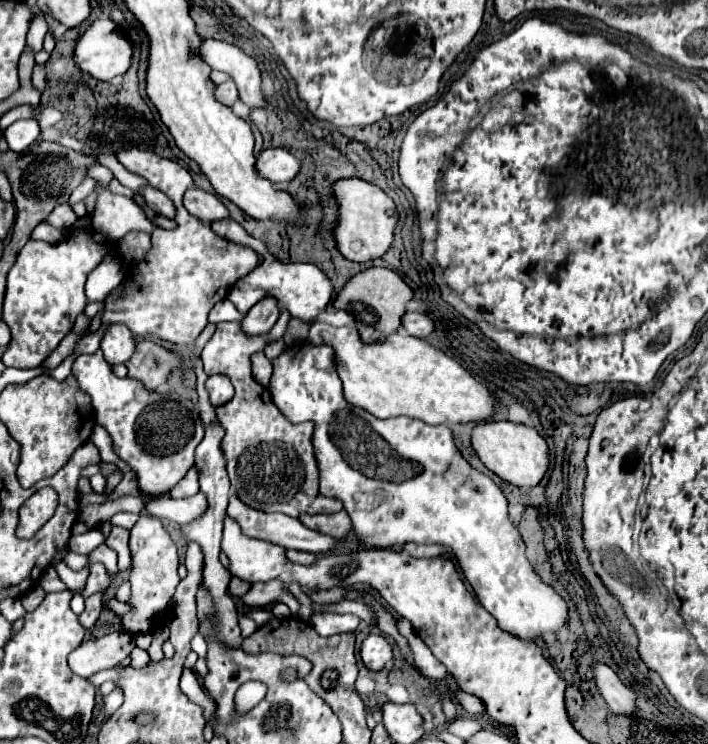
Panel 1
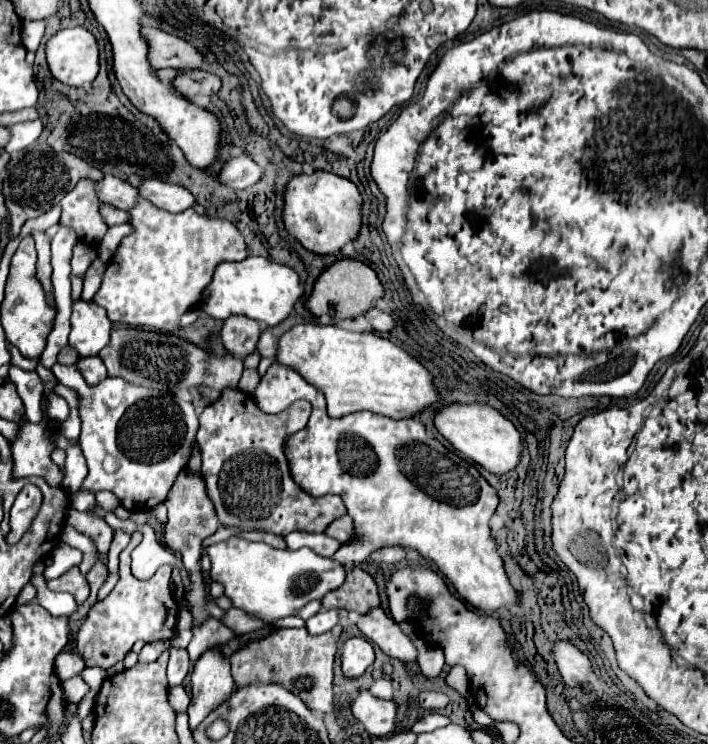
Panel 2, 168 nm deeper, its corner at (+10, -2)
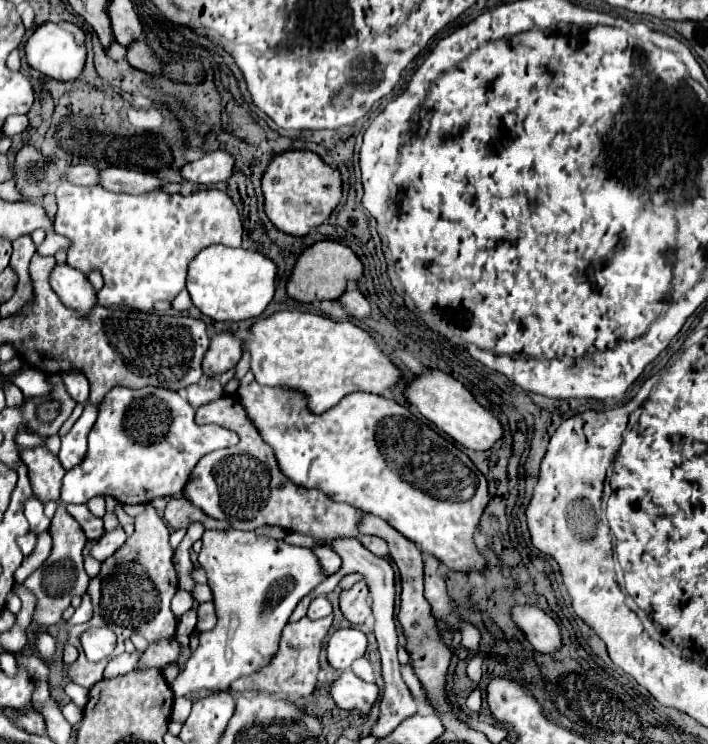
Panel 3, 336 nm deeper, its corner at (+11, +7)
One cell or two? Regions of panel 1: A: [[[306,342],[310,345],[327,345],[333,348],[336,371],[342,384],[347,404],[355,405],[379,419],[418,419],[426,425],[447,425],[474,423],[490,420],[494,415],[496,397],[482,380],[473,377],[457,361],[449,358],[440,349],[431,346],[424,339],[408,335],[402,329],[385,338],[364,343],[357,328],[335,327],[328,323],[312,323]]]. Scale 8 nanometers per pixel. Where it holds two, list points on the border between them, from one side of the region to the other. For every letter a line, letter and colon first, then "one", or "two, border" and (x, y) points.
A: one

